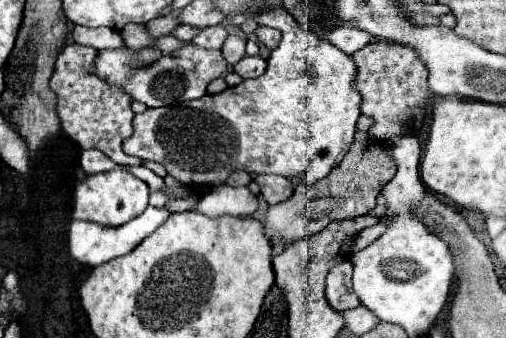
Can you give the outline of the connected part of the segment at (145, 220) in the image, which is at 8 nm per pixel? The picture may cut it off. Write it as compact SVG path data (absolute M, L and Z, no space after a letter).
M194 192L192 196L188 198L170 198L170 202L162 208L156 208L156 206L148 206L144 210L144 214L136 216L132 222L126 222L124 226L100 226L100 224L94 224L94 222L84 222L84 220L72 220L69 226L68 232L68 248L70 256L80 262L80 264L86 264L86 266L100 266L100 264L106 264L110 260L114 260L116 256L124 256L128 254L130 250L134 250L148 234L152 234L164 220L168 220L170 216L170 210L172 212L184 212L184 210L194 210L194 202L198 198L200 192Z

